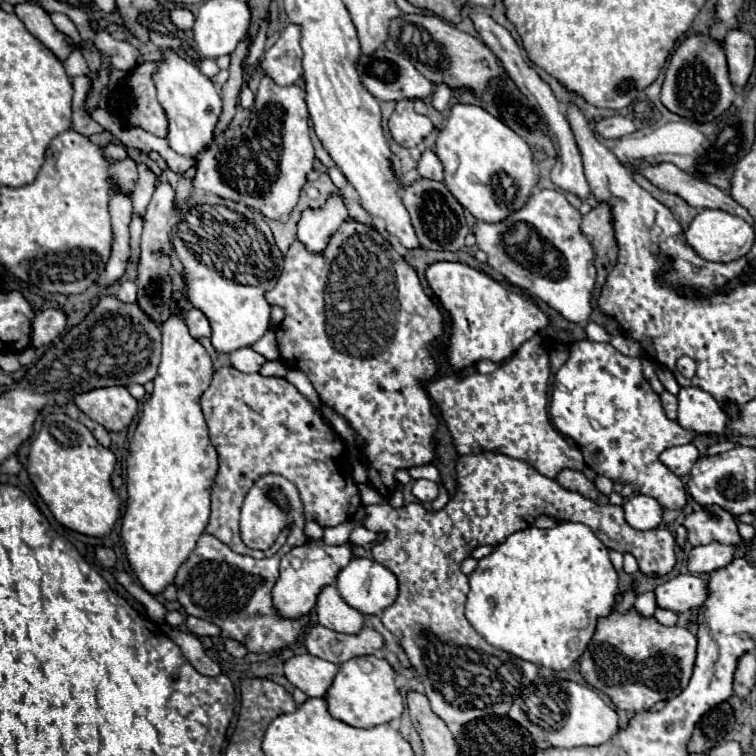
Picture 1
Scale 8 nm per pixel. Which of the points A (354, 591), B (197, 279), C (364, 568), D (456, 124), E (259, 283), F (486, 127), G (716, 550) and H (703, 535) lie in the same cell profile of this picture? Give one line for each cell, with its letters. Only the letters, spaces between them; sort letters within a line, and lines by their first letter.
A C
B E
D F
G
H

